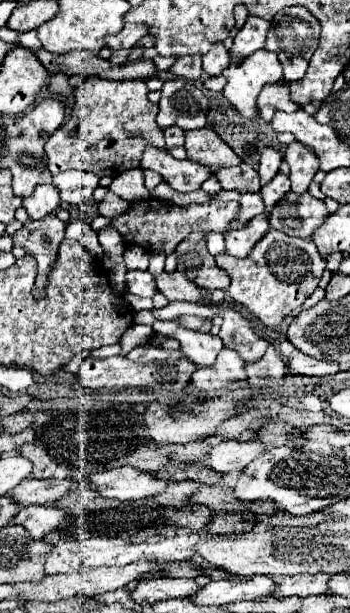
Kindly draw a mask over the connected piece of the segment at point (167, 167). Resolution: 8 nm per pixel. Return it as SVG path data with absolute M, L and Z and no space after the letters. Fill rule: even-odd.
M154 147L144 149L140 167L162 175L162 181L166 181L178 193L196 191L210 177L210 171L206 167L202 167L190 159L178 161L178 159L170 157L168 151L158 151Z

